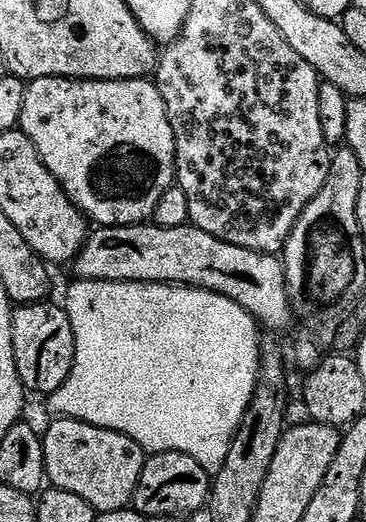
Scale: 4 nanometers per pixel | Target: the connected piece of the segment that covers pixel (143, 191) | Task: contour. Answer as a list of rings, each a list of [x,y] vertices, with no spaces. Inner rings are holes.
[[[40,77],[31,79],[28,89],[23,93],[19,111],[19,129],[24,131],[25,136],[34,144],[38,156],[44,162],[44,166],[60,181],[68,199],[76,205],[77,210],[83,212],[89,219],[101,227],[105,226],[128,226],[147,223],[157,212],[152,209],[152,198],[158,198],[160,186],[164,182],[177,181],[176,177],[176,126],[171,117],[164,96],[159,87],[153,85],[144,78],[119,78],[119,79],[75,79],[64,77]]]

